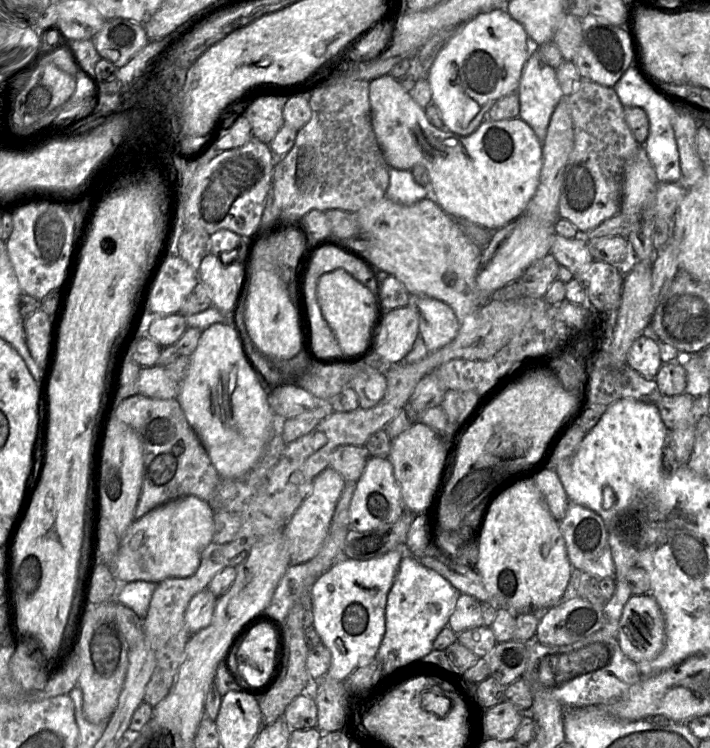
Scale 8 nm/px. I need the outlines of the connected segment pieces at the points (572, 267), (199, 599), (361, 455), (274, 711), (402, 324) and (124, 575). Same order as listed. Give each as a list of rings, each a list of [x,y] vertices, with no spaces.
[[[555,235],[551,254],[560,266],[568,268],[574,275],[581,274],[595,261],[588,249],[588,243],[580,235],[567,239]]]
[[[208,588],[192,597],[185,612],[185,624],[190,634],[202,630],[211,623],[217,600]]]
[[[342,445],[337,447],[329,459],[329,466],[337,471],[347,483],[356,483],[370,455],[364,446]]]
[[[309,591],[306,592],[304,597],[299,598],[299,600],[291,608],[286,620],[283,621],[287,645],[285,665],[275,686],[268,694],[258,699],[259,707],[264,718],[264,725],[271,724],[277,719],[282,718],[290,702],[298,695],[309,689],[309,674],[307,671],[308,647],[305,643],[304,628],[302,624],[303,613],[305,612],[308,603]]]
[[[413,305],[387,310],[376,335],[373,357],[378,357],[382,364],[399,364],[418,336],[419,315]]]
[[[190,495],[161,505],[136,519],[120,540],[119,551],[112,564],[107,564],[120,584],[144,580],[159,583],[167,578],[193,575],[200,565],[202,551],[213,542],[214,514],[207,501]]]

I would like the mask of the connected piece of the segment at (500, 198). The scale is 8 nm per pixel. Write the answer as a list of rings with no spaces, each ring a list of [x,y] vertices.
[[[389,74],[369,82],[369,101],[373,131],[389,167],[411,170],[415,165],[423,165],[431,181],[430,196],[446,214],[497,231],[525,212],[539,185],[543,150],[536,133],[524,120],[519,117],[499,121],[485,120],[469,136],[442,131],[428,121],[425,109]]]

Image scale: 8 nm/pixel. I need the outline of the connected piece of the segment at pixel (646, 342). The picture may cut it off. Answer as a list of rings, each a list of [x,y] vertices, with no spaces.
[[[641,335],[631,345],[627,364],[646,379],[655,379],[662,366],[656,338]]]

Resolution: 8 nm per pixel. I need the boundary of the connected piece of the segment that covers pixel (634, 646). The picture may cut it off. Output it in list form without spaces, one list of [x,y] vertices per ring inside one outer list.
[[[651,594],[632,595],[623,607],[618,625],[618,642],[623,653],[635,663],[651,661],[663,650],[666,639],[664,614]]]

